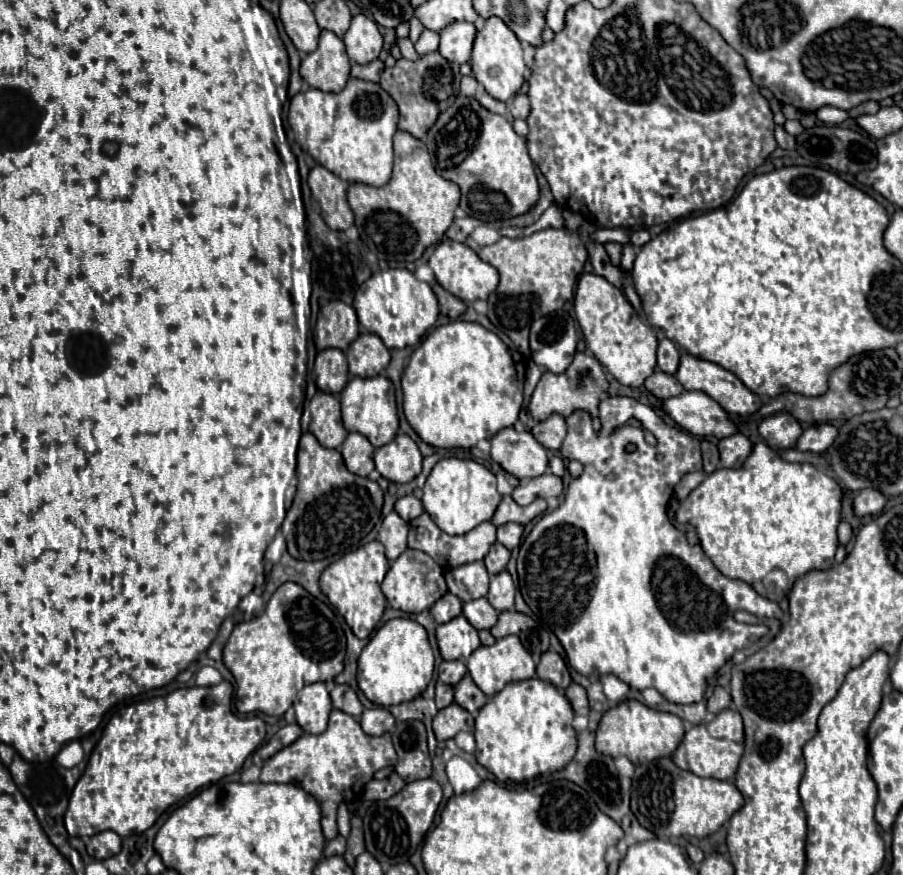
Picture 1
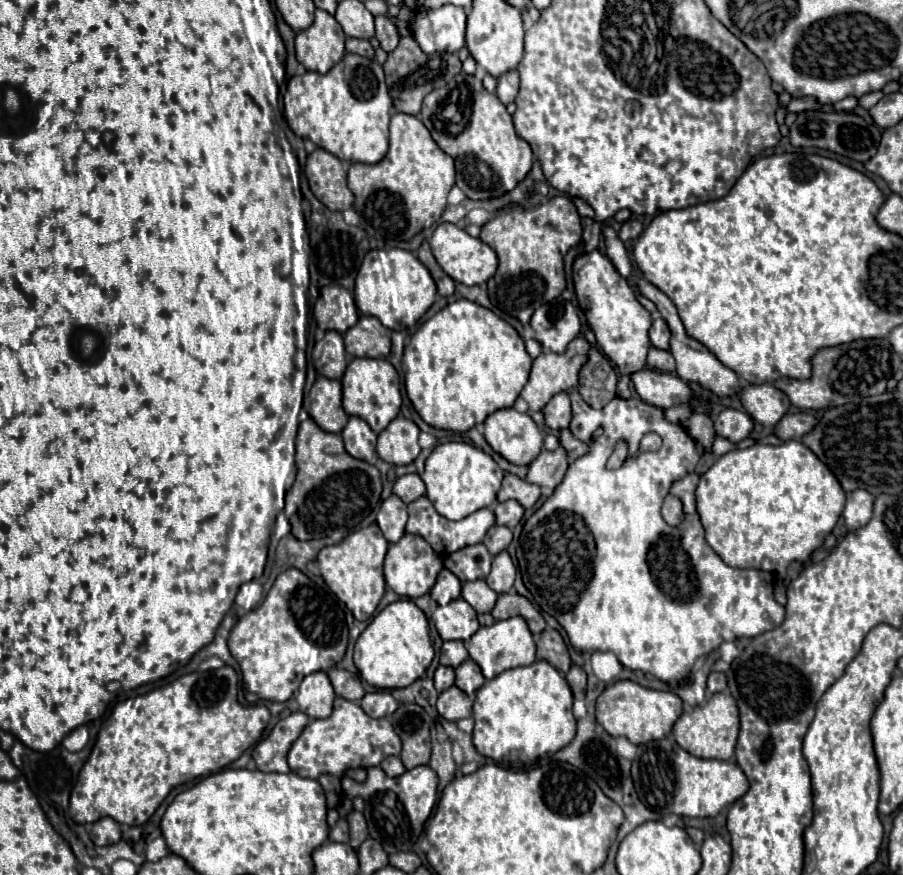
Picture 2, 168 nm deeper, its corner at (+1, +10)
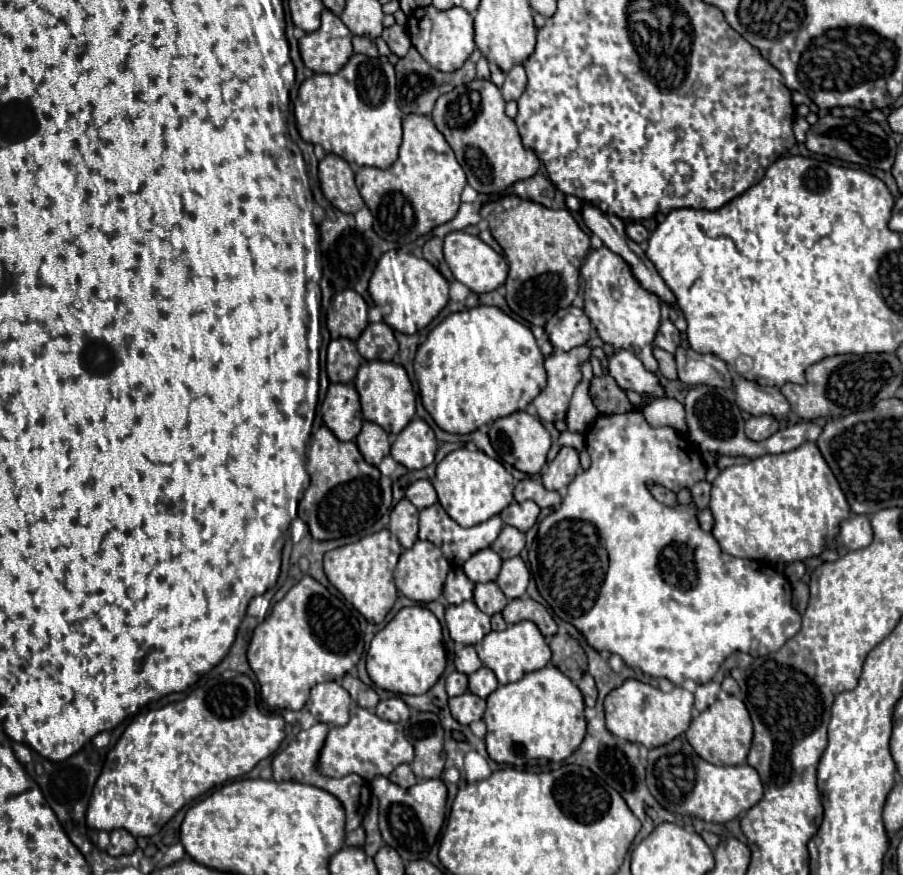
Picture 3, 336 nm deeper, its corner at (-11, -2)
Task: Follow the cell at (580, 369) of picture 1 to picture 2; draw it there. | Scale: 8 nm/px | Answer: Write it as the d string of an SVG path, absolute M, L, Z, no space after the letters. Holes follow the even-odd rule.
M576 336L576 338L568 344L566 352L562 352L562 354L542 352L542 354L534 360L530 380L528 380L528 384L526 384L526 386L522 388L522 392L520 392L520 396L522 396L522 398L528 402L528 406L530 406L530 412L542 410L554 394L558 394L558 392L562 392L562 390L570 390L572 386L578 386L578 372L580 372L582 364L586 362L588 348L590 348L588 340L584 340L582 336Z

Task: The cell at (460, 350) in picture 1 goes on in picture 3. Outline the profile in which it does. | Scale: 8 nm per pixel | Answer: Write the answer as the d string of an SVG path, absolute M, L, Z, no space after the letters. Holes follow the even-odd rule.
M478 306L444 318L428 334L426 342L418 346L414 358L414 374L420 384L424 408L434 418L434 422L450 434L470 434L484 424L494 424L502 416L526 410L526 406L546 386L544 356L540 354L540 348L530 328L512 320L494 306Z

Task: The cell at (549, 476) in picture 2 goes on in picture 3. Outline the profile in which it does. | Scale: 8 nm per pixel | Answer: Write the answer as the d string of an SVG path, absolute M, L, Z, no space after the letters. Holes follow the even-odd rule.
M562 448L558 456L548 464L548 472L542 474L542 484L546 490L564 492L578 472L580 472L578 452L574 448Z

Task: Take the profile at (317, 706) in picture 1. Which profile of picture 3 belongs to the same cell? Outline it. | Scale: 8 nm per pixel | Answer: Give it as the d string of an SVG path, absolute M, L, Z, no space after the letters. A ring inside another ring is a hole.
M322 682L312 688L310 712L318 722L344 726L348 722L350 694L338 682Z

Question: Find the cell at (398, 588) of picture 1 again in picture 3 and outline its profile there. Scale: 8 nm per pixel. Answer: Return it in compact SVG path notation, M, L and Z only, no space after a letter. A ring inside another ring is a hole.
M418 540L410 550L404 550L394 570L396 588L410 600L428 604L440 598L446 574L450 570L440 548L432 542Z

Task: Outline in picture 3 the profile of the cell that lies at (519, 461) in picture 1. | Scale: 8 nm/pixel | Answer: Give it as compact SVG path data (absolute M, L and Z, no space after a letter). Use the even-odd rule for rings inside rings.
M514 412L512 416L496 420L496 424L492 424L488 428L488 436L490 436L490 442L496 450L496 454L520 472L526 472L526 474L534 476L546 464L546 454L550 450L550 434L540 424L540 420L530 416L528 412Z

